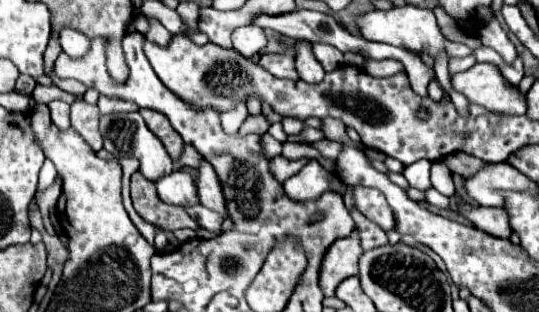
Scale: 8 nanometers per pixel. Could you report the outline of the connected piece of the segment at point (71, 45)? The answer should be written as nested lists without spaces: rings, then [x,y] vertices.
[[[63,28],[59,32],[59,44],[63,48],[63,52],[67,52],[71,58],[79,58],[83,54],[87,54],[89,50],[89,38],[73,28]]]

